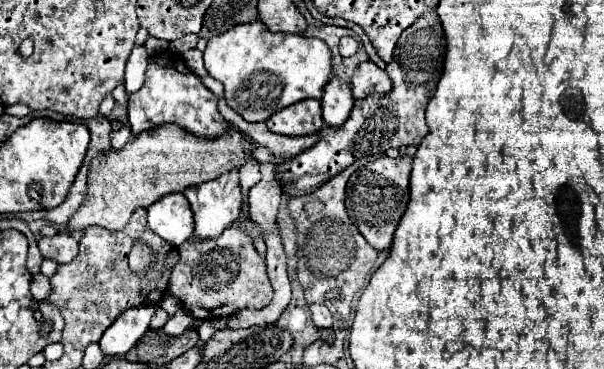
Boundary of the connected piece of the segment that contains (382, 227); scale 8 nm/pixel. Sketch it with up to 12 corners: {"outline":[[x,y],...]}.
{"outline":[[378,158],[346,186],[346,210],[388,250],[408,204],[412,158]]}

